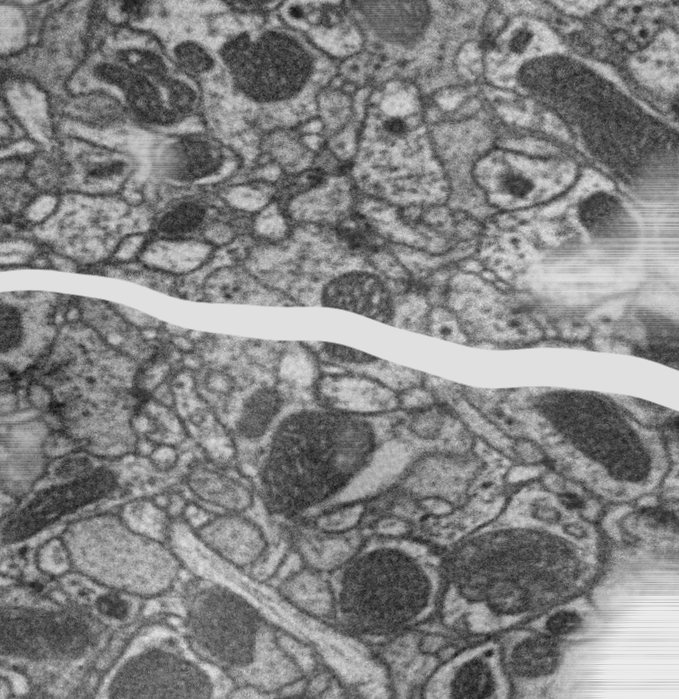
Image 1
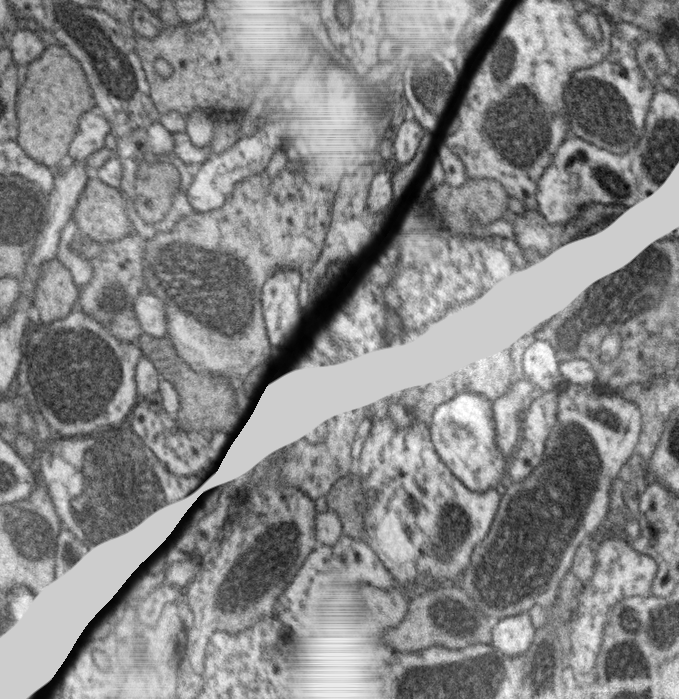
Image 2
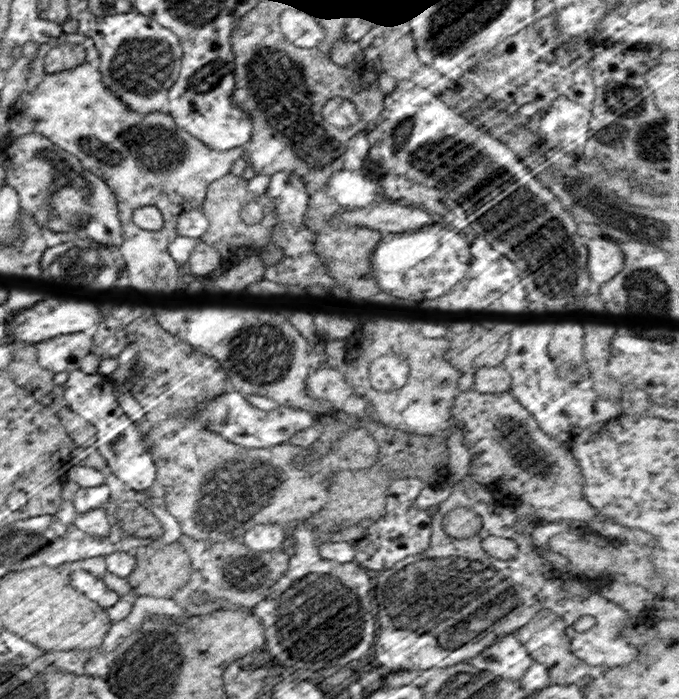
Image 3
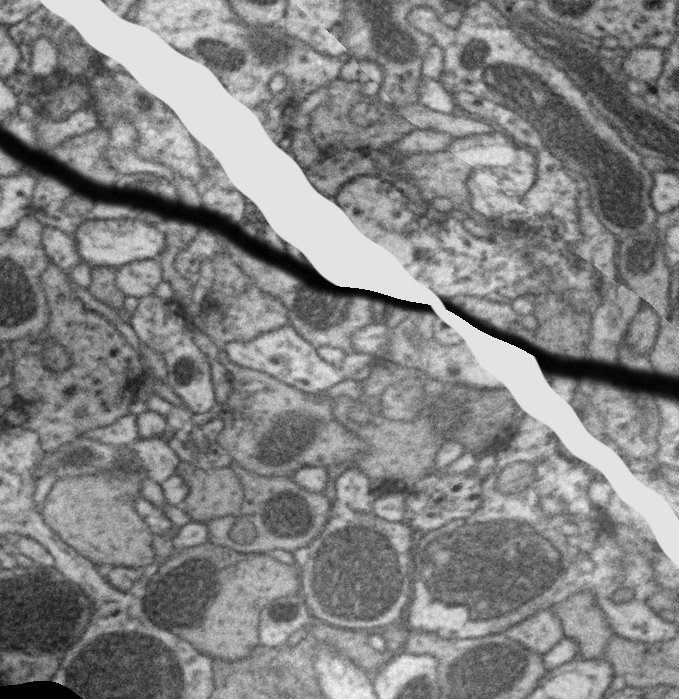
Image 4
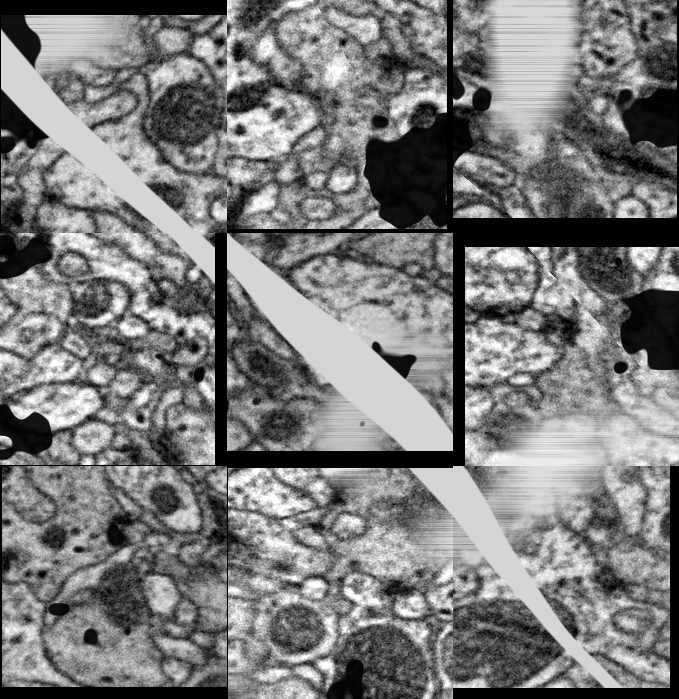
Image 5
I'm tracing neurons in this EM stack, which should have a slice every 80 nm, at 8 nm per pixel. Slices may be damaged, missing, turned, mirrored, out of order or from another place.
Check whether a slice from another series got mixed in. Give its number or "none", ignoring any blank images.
none

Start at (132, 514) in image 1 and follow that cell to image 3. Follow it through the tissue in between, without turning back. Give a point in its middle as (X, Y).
(94, 589)

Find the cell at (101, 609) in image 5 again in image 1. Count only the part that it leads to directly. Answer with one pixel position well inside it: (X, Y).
(103, 549)

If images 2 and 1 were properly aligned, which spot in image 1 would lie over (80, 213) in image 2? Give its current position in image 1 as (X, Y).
(234, 554)

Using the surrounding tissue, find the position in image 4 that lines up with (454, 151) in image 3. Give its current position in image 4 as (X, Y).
(526, 77)

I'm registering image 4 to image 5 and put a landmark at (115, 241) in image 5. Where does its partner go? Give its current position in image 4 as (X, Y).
(163, 140)

